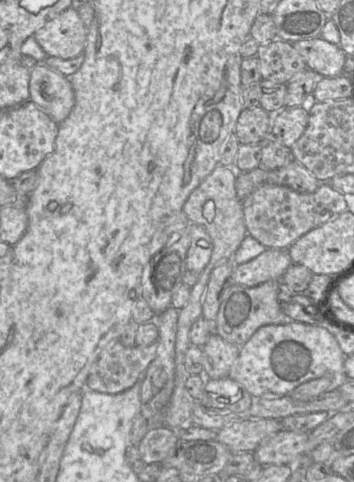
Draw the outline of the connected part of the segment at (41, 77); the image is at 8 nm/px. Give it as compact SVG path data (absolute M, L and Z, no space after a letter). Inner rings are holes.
M37 63L30 70L29 101L60 124L74 106L74 90L68 77Z

